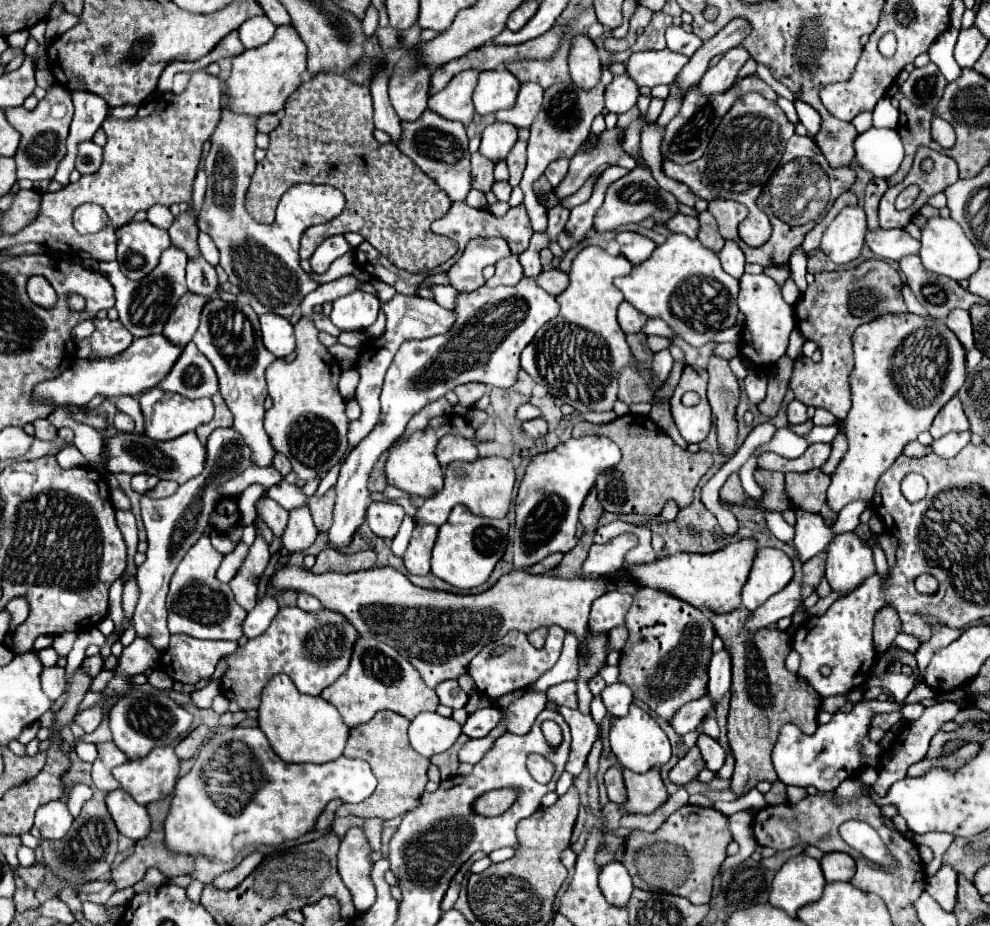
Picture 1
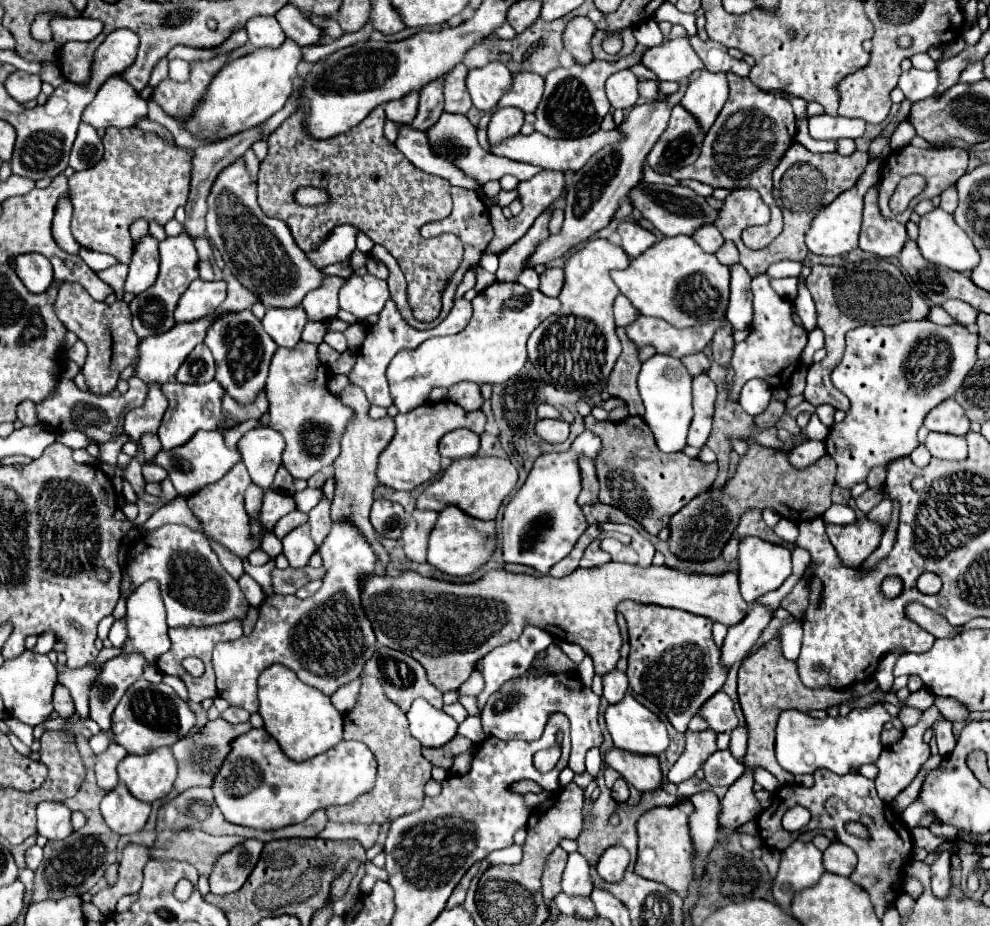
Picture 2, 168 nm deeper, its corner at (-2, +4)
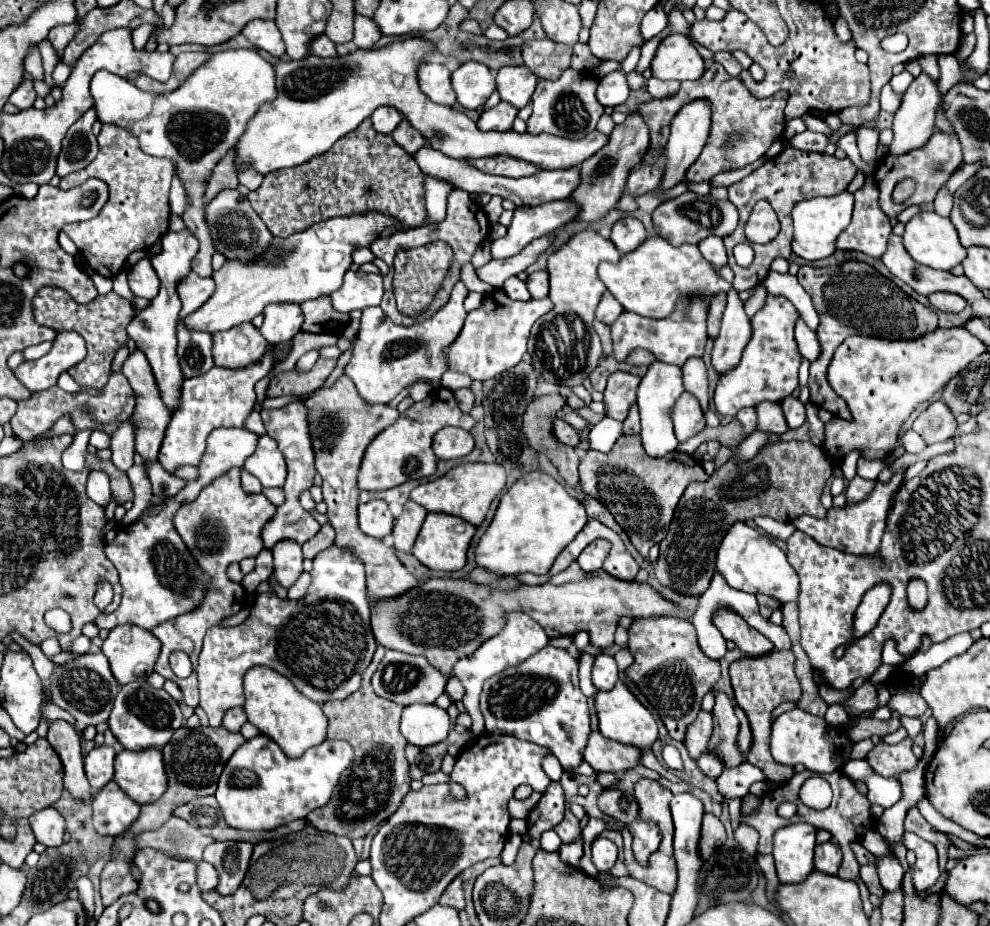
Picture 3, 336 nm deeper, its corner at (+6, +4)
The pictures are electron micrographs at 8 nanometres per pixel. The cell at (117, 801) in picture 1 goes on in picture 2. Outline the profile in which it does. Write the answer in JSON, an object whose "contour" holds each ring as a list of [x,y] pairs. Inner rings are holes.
{"contour":[[[117,784],[101,800],[101,814],[113,832],[135,834],[145,826],[151,804],[137,800],[125,784]]]}

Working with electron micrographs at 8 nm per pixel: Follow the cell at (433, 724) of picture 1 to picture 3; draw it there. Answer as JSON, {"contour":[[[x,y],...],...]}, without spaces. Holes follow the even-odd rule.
{"contour":[[[411,704],[401,714],[401,734],[419,748],[443,742],[449,730],[449,714],[435,704]]]}

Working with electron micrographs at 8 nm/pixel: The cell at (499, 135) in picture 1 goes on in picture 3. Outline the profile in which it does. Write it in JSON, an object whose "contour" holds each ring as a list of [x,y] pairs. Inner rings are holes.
{"contour":[[[499,102],[497,106],[483,110],[481,118],[477,120],[477,126],[483,132],[487,132],[487,130],[511,130],[515,116],[517,116],[517,108],[513,104]]]}

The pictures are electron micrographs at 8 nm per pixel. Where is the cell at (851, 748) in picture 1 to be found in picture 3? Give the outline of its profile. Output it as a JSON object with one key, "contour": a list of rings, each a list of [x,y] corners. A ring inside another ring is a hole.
{"contour":[[[793,708],[785,714],[781,714],[771,728],[771,754],[775,762],[785,764],[785,766],[797,766],[803,764],[807,770],[825,774],[825,772],[835,772],[849,760],[849,752],[853,748],[853,742],[847,738],[845,730],[833,728],[825,722],[825,718],[813,716],[801,708]],[[833,744],[841,744],[841,750],[835,748]]]}

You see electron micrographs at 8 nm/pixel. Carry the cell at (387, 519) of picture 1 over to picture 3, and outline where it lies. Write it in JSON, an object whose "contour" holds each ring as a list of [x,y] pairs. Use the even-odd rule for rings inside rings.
{"contour":[[[369,500],[367,504],[359,504],[359,526],[367,536],[385,538],[391,534],[393,516],[387,508],[385,500]]]}

